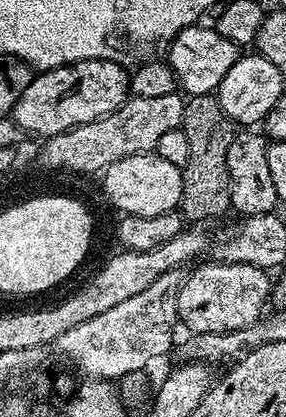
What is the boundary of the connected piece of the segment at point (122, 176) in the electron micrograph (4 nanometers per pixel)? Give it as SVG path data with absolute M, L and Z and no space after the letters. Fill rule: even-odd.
M152 151L141 155L129 155L110 165L101 174L103 193L107 201L123 215L165 215L179 209L183 194L183 170L178 165L166 162Z

